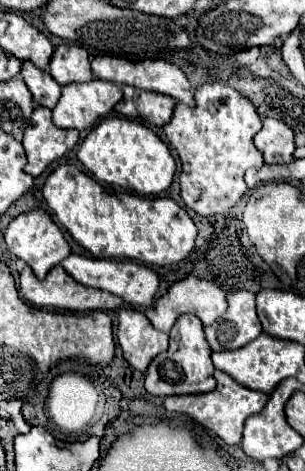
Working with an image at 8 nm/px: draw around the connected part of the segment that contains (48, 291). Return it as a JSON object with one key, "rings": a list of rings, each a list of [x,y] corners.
{"rings":[[[61,265],[53,267],[43,281],[39,281],[33,275],[31,267],[25,267],[19,275],[19,291],[21,291],[23,299],[35,307],[53,307],[53,309],[71,309],[71,311],[97,311],[97,309],[105,311],[105,309],[117,309],[123,305],[123,299],[113,295],[113,293],[107,293],[107,291],[101,291],[95,287],[85,287],[85,285],[77,283]]]}

